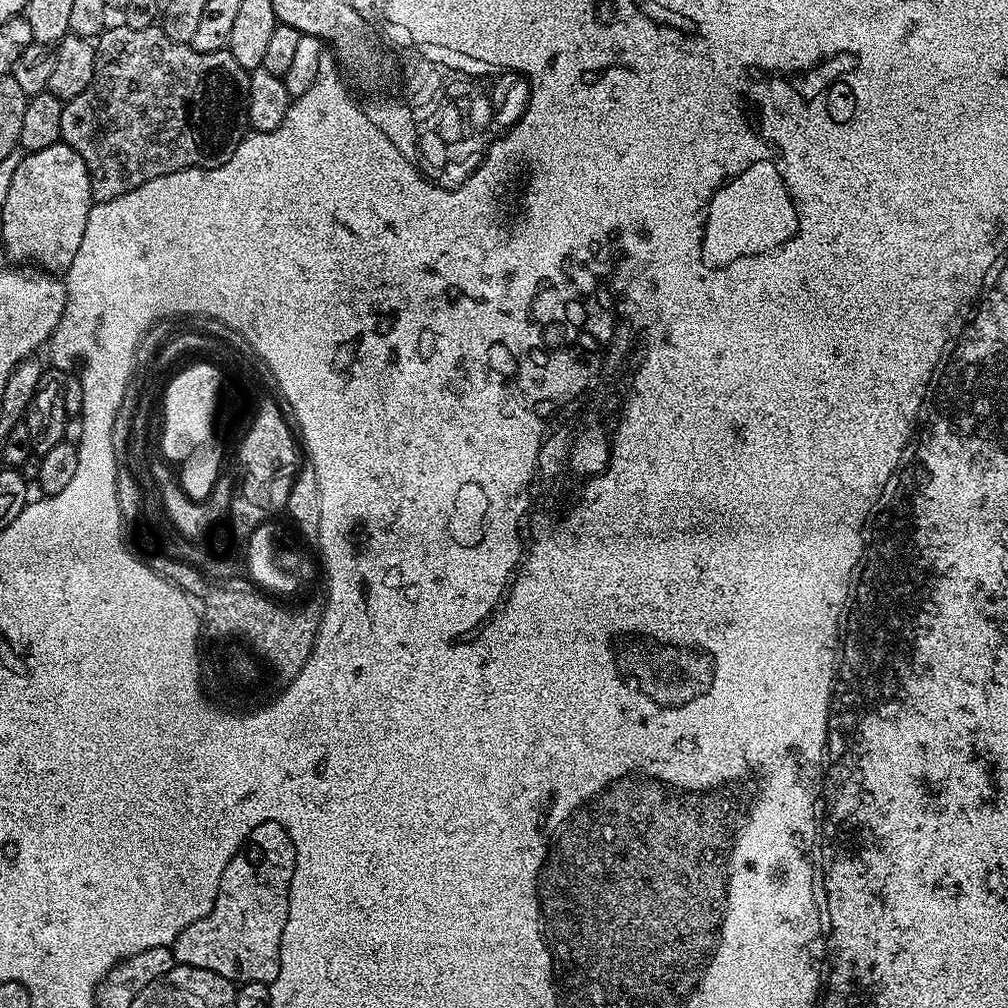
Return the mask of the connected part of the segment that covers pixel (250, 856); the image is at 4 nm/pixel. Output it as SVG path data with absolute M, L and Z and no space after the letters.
M273 820L253 824L244 844L236 851L234 858L230 858L226 870L222 870L220 889L210 914L186 926L186 930L182 930L182 934L178 934L178 938L171 944L175 963L217 972L222 978L233 982L272 984L274 978L278 978L280 943L288 917L288 895L295 865L294 842L281 824Z

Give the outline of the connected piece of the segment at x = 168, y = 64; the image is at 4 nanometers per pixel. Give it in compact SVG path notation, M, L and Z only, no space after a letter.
M117 26L109 27L100 33L95 41L96 61L94 62L94 78L90 78L90 86L78 94L78 98L67 101L62 110L61 141L68 144L86 162L86 170L90 174L93 201L113 200L154 178L162 178L166 174L174 174L178 170L187 168L217 168L226 163L230 154L236 153L236 145L241 143L246 132L246 109L248 106L248 78L249 73L226 50L218 52L199 52L191 44L179 44L166 38L163 27L153 26L146 30L134 30Z

